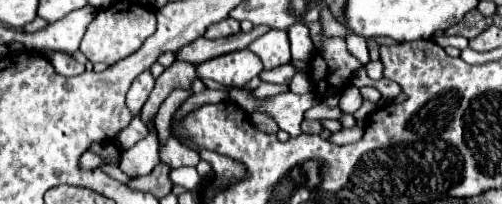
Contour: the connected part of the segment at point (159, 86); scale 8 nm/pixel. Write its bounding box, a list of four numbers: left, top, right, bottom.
[142,61,197,125]

